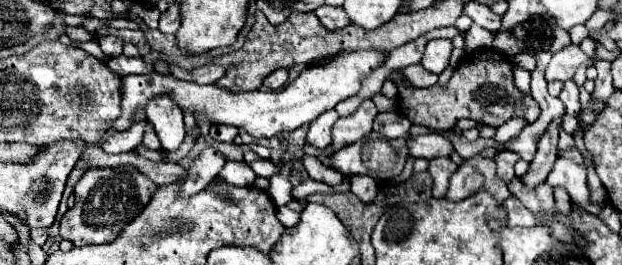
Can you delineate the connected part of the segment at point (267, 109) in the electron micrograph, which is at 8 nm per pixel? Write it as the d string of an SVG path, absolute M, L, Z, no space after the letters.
M376 49L340 53L330 57L322 65L306 67L296 81L292 81L280 91L248 91L248 93L230 93L216 85L196 85L160 73L126 75L122 79L122 115L112 123L112 127L118 131L128 129L132 125L132 117L138 111L138 107L146 107L146 103L152 97L172 91L172 99L182 109L188 109L192 113L202 113L210 123L234 125L250 133L254 139L270 139L284 131L294 131L300 125L314 121L320 113L334 109L336 103L356 95L360 89L360 79L368 75L372 69L376 69L382 61L384 57Z

